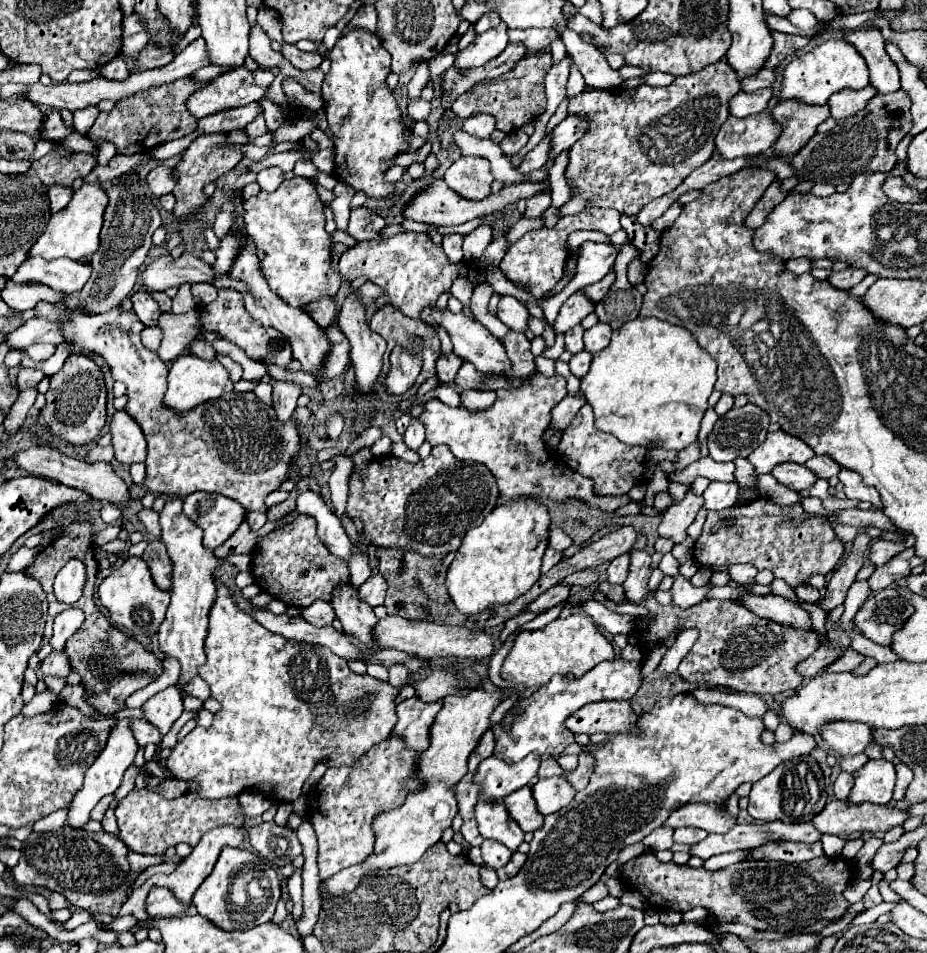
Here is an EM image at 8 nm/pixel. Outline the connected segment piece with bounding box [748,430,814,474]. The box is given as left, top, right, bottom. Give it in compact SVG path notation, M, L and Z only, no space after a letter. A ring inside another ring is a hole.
M778 430L766 436L766 440L748 456L748 462L756 468L756 474L768 474L776 464L804 464L812 456L814 450L806 442L786 434L784 430Z

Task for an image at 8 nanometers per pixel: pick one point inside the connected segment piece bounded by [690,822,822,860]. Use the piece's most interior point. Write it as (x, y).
(743, 836)

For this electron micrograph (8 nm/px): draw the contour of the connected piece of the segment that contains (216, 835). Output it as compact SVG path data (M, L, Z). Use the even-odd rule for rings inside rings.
M218 826L218 828L212 828L208 834L204 834L204 838L198 842L198 846L194 846L192 854L188 858L182 860L182 864L178 864L178 868L172 872L172 874L156 874L152 878L148 878L146 882L152 882L152 886L160 886L160 888L170 888L178 900L182 902L190 902L194 892L198 890L198 886L208 878L208 874L212 872L218 856L220 856L220 850L224 846L232 846L232 848L238 848L242 842L244 842L244 834L246 830L242 826Z

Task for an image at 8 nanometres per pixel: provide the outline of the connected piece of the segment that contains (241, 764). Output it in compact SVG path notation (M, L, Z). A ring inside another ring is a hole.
M216 578L216 600L212 604L212 612L208 614L208 634L206 634L206 640L204 640L204 652L206 652L206 664L200 668L200 678L204 678L212 690L212 698L216 698L220 704L222 704L222 710L216 714L214 718L214 724L210 728L202 728L198 726L194 732L190 732L184 740L180 740L174 748L172 748L172 754L168 756L166 760L166 766L168 770L172 772L174 778L178 780L196 780L200 784L200 796L204 798L226 798L226 796L238 796L240 792L246 792L246 790L252 790L252 792L262 792L264 796L276 800L276 802L294 802L298 796L300 796L300 788L304 784L304 780L310 776L312 768L318 764L318 760L322 758L328 758L328 764L330 766L346 766L346 764L354 764L358 758L362 758L372 746L380 744L382 740L388 738L388 734L392 732L394 724L396 724L396 696L400 690L392 688L388 682L370 682L366 680L368 676L358 676L354 674L346 660L332 654L328 648L324 646L316 646L316 644L304 644L304 642L292 642L292 640L286 640L282 638L280 634L272 634L268 632L266 628L262 628L250 614L242 612L230 590L224 586L224 582L220 578Z

